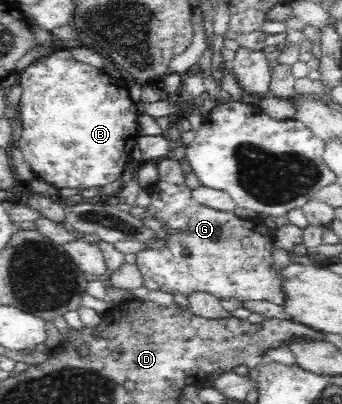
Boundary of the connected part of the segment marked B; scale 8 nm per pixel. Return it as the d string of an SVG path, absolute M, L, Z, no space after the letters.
M58 50L34 61L22 72L17 84L24 88L20 104L20 116L24 130L19 139L19 147L33 174L56 187L94 188L120 180L131 160L132 150L137 146L138 111L132 101L129 86L123 79L112 78L102 69L93 68L74 60L71 50Z

